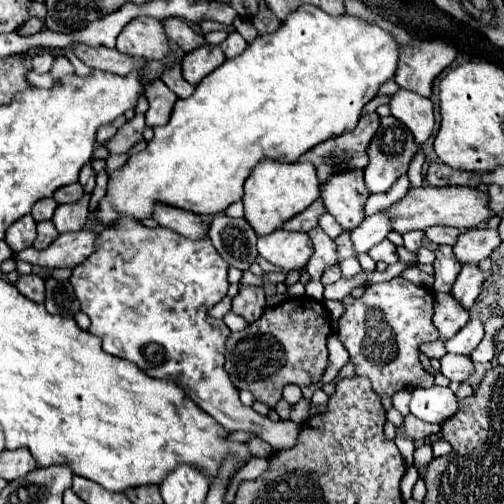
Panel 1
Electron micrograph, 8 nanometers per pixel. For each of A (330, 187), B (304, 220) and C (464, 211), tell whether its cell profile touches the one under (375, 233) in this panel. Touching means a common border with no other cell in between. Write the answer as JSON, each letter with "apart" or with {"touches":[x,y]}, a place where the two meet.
{"A":{"touches":[357,225]},"B":"apart","C":{"touches":[388,220]}}

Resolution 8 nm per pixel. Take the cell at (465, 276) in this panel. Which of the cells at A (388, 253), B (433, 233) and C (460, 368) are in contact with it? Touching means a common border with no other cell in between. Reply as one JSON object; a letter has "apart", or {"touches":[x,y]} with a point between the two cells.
{"A":"apart","B":"apart","C":"apart"}

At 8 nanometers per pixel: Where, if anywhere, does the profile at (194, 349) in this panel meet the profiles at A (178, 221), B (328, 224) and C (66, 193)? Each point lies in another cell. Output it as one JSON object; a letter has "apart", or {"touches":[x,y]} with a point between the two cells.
{"A":{"touches":[181,233]},"B":"apart","C":"apart"}

